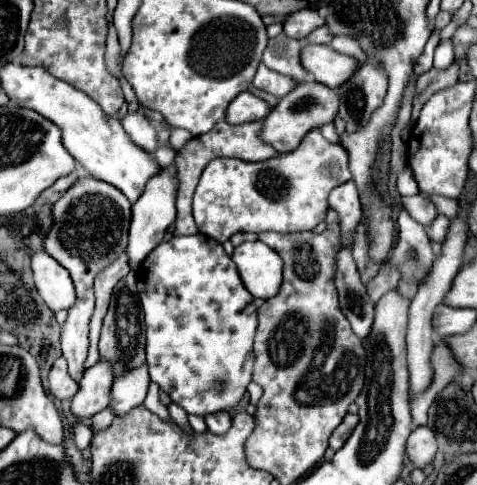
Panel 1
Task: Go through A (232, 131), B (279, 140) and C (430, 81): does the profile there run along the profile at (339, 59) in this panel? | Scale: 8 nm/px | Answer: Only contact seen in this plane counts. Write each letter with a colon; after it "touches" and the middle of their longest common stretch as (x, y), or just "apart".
A: apart
B: touches (323, 84)
C: apart

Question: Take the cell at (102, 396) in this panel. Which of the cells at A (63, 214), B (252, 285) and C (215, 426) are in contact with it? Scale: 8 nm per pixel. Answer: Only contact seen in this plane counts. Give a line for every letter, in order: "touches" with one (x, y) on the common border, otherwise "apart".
A: touches (82, 376)
B: apart
C: apart

